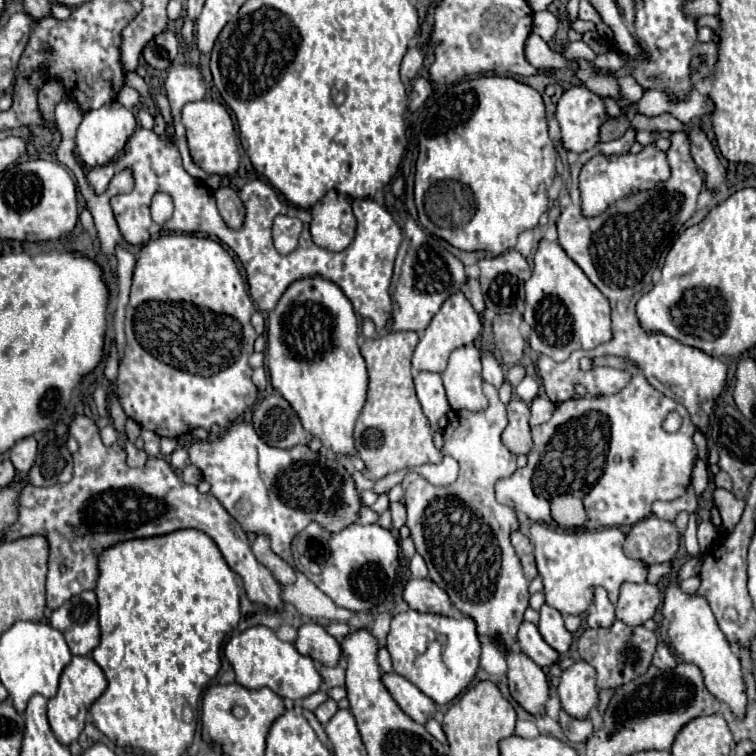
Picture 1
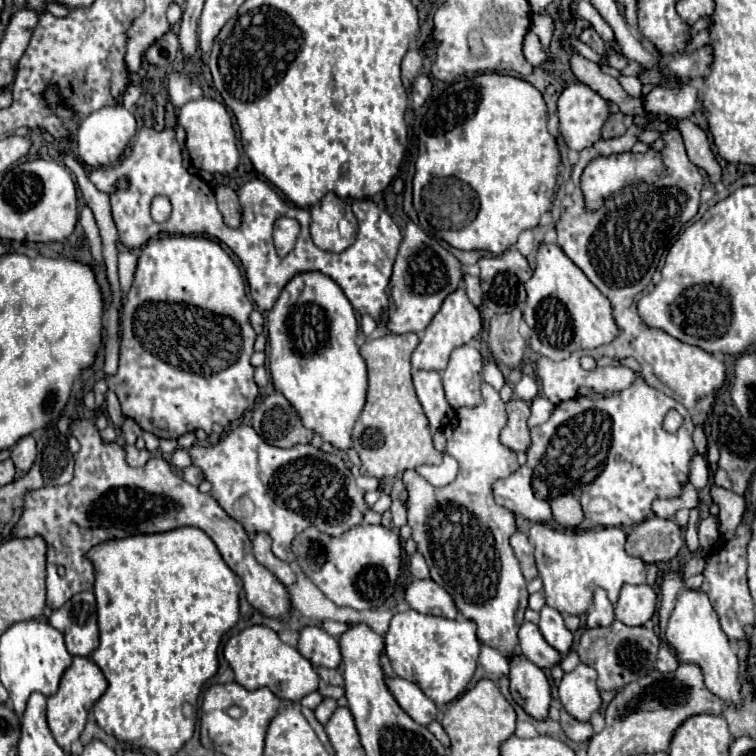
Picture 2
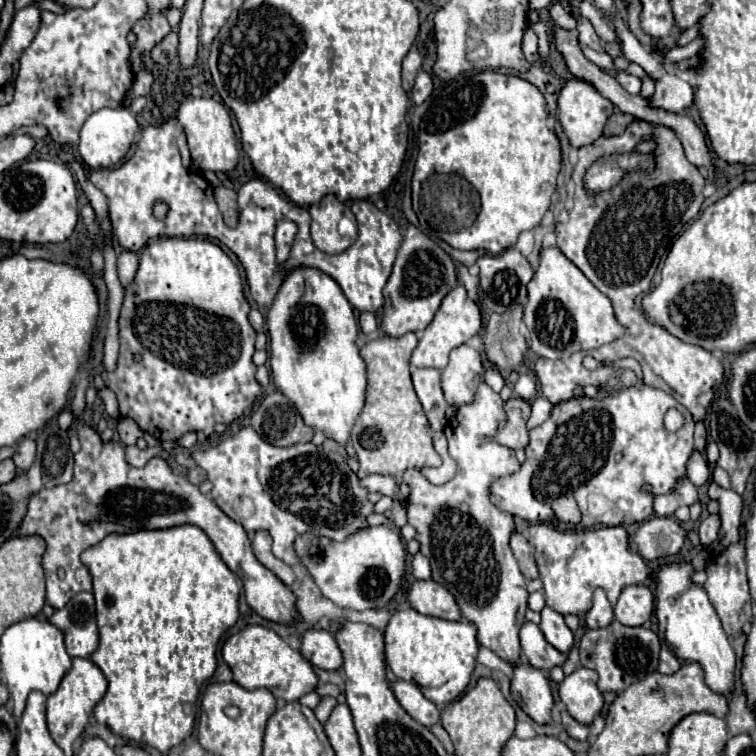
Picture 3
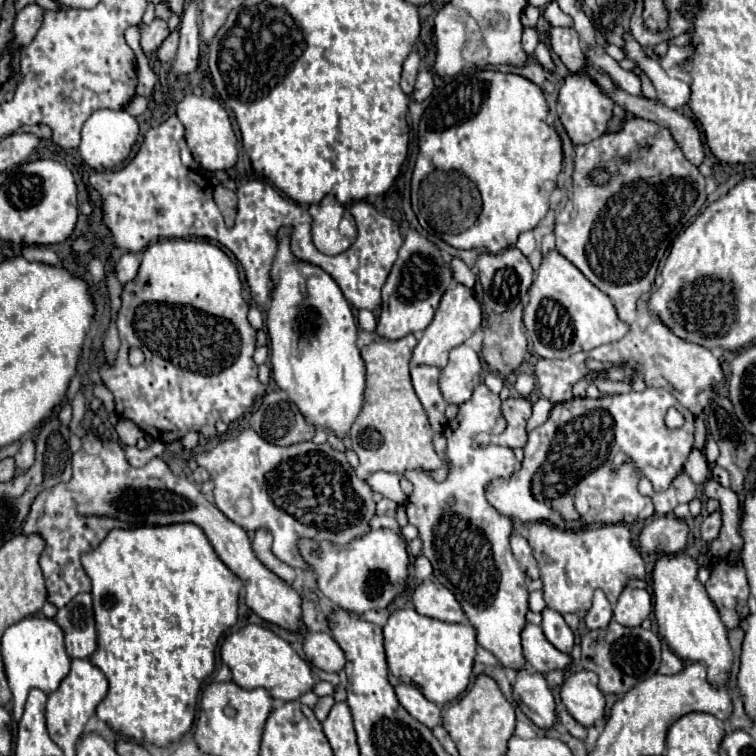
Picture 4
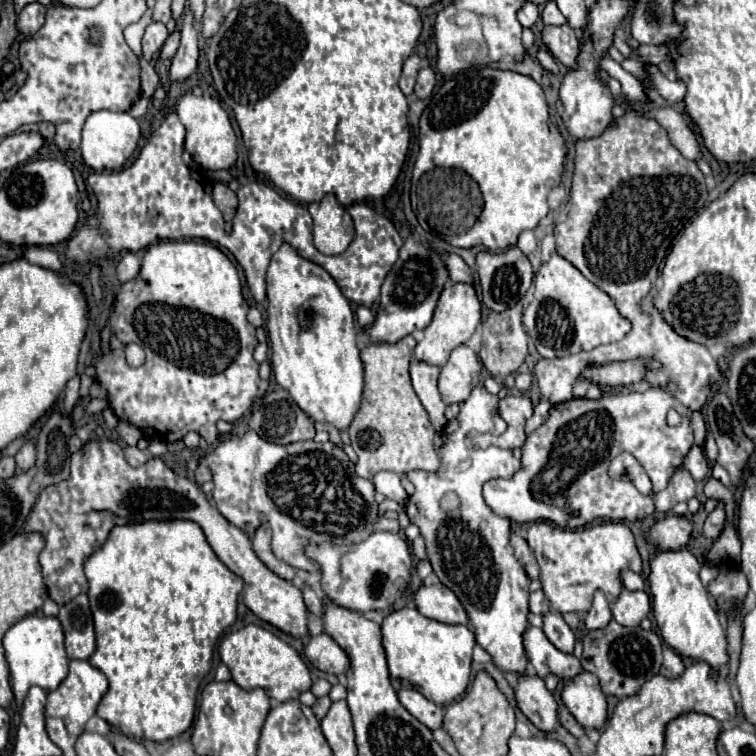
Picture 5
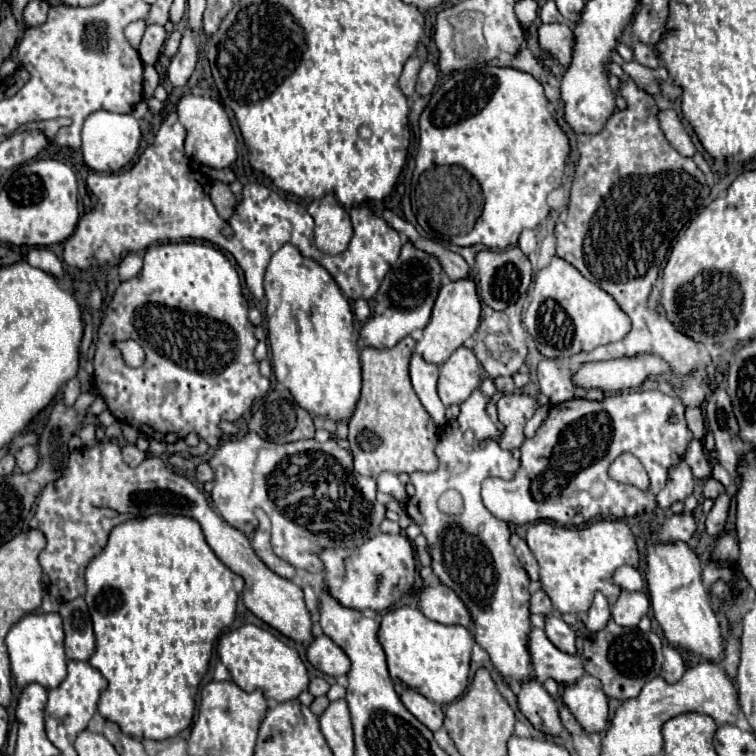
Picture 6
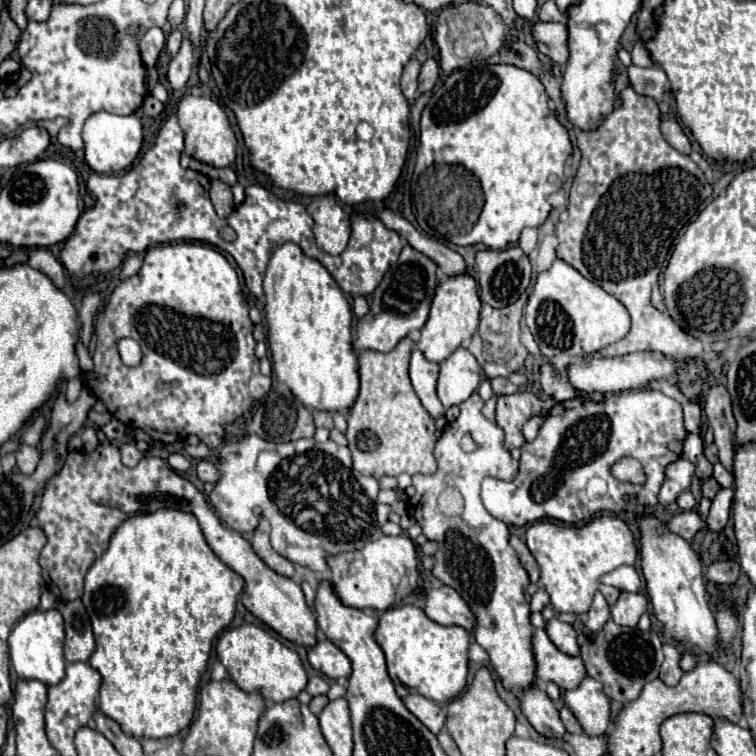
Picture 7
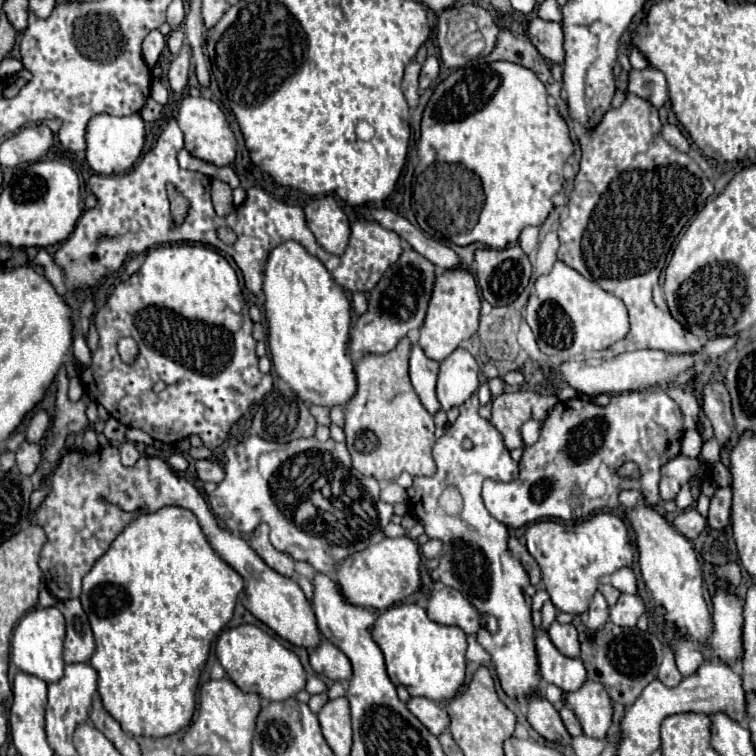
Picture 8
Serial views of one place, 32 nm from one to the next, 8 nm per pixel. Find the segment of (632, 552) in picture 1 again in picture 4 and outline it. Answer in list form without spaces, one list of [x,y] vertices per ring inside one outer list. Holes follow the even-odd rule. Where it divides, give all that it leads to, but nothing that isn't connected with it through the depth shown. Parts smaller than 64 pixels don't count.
[[[660,516],[646,524],[638,534],[638,546],[646,554],[678,554],[688,540],[688,526],[674,516]]]

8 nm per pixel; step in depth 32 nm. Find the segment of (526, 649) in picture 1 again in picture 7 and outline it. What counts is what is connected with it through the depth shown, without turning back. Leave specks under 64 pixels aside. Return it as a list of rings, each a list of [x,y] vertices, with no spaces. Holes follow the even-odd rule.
[[[536,628],[532,634],[532,654],[536,662],[536,678],[538,682],[556,682],[562,690],[576,688],[580,680],[586,676],[584,664],[580,656],[568,656],[560,652],[542,628]]]

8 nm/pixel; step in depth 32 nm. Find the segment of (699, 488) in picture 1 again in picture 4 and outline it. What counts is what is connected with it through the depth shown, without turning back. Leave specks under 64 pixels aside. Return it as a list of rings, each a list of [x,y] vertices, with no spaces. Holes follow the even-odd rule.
[[[694,448],[690,452],[690,456],[688,456],[688,464],[684,466],[684,470],[692,478],[694,484],[704,484],[708,480],[708,476],[710,476],[710,466],[706,462],[704,452],[700,452],[700,450]]]

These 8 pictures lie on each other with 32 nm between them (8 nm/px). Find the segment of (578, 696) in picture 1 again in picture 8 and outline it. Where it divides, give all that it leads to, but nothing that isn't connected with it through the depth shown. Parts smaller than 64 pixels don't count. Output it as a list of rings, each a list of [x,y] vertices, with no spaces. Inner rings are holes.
[[[586,680],[576,692],[566,694],[566,704],[574,710],[586,736],[606,738],[612,724],[612,700],[600,682]]]

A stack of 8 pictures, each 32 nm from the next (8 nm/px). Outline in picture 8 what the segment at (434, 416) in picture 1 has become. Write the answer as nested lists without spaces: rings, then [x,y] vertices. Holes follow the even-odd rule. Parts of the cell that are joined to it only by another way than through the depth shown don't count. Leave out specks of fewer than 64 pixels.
[[[412,346],[410,356],[410,380],[412,386],[422,400],[424,408],[434,416],[442,410],[438,398],[436,398],[436,376],[438,376],[438,362],[424,356],[420,346]]]

